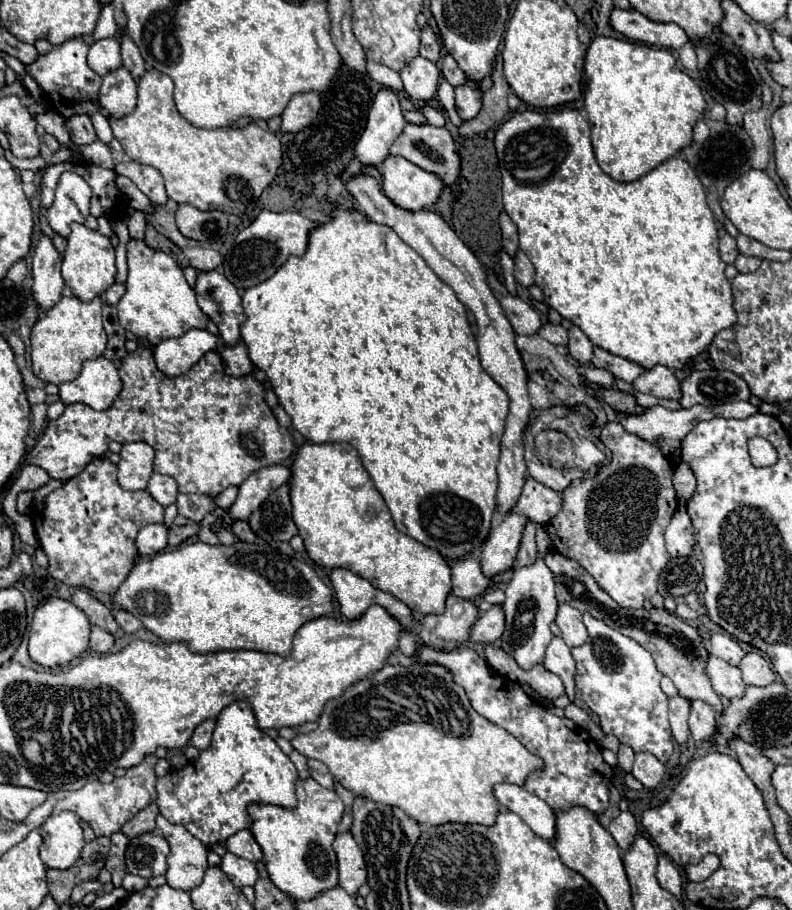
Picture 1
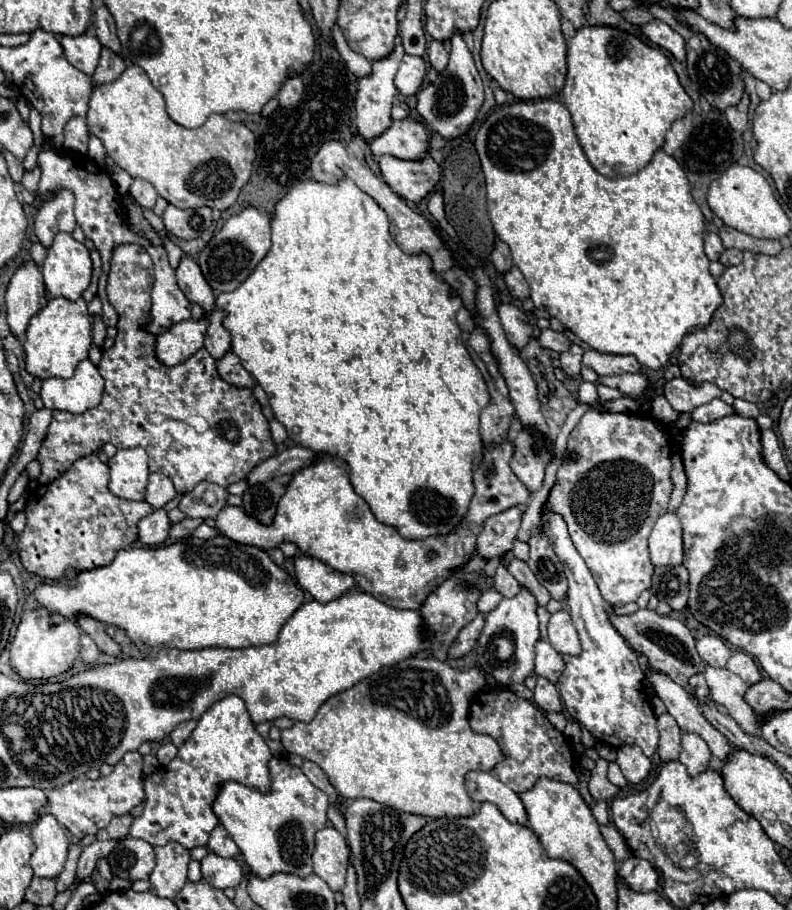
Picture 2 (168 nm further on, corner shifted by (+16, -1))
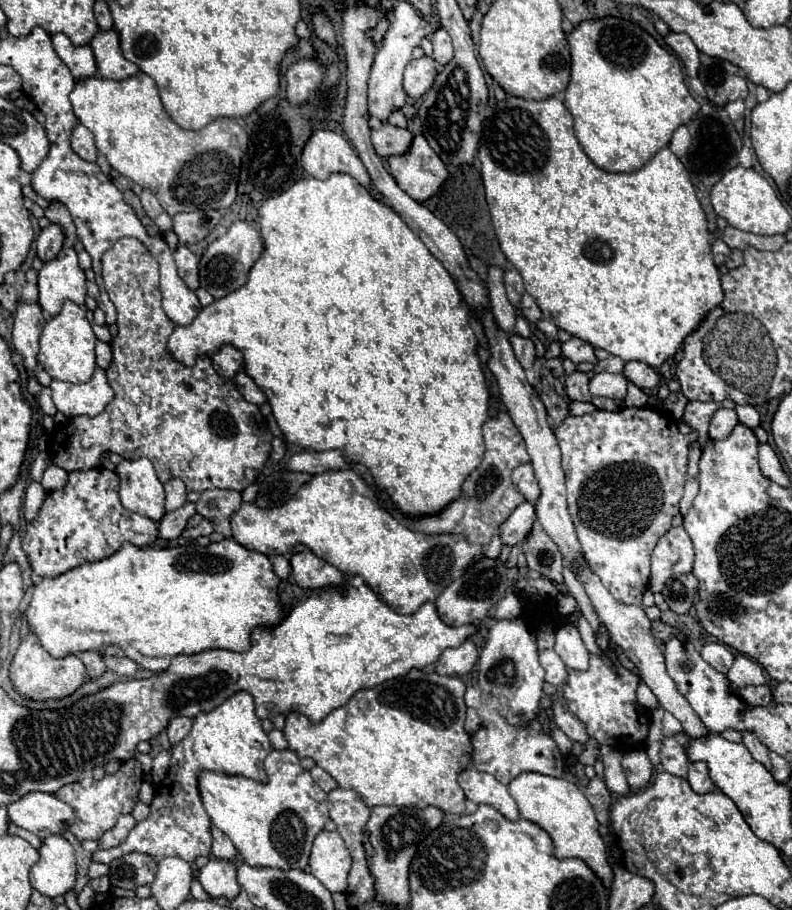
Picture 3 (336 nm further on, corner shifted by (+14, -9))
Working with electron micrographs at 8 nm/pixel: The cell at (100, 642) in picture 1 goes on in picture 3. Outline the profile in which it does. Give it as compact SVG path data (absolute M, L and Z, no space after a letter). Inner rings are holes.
M96 650L80 652L78 658L84 662L86 672L88 672L90 678L98 678L98 676L102 676L102 674L106 672L106 666L104 666L104 662L102 662L102 656L100 656L100 652L96 652Z

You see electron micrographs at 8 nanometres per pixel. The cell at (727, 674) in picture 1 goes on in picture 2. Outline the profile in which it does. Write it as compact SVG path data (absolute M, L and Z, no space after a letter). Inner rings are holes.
M706 666L704 676L710 686L712 700L716 704L722 704L746 734L756 734L758 732L756 718L758 716L754 714L752 706L746 704L746 700L744 700L748 684L740 676L732 674L728 668Z

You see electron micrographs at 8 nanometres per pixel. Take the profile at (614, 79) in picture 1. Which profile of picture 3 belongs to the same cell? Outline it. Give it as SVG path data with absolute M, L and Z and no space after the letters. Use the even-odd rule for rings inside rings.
M620 18L582 22L568 34L568 44L572 54L572 74L564 104L574 116L574 132L582 150L598 168L614 174L640 170L658 150L668 146L672 132L700 110L684 84L680 60L664 50L638 24Z

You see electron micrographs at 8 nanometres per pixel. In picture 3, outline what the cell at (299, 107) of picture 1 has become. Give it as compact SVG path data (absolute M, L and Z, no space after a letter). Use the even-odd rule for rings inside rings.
M300 60L286 72L286 98L290 104L302 104L310 92L314 92L324 78L324 68L314 60Z

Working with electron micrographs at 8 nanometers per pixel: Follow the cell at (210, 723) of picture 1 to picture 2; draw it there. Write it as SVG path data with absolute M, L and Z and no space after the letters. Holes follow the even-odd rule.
M186 720L186 722L178 724L178 726L170 732L170 740L174 742L174 746L182 746L184 740L188 738L188 734L192 734L194 728L196 728L196 720Z

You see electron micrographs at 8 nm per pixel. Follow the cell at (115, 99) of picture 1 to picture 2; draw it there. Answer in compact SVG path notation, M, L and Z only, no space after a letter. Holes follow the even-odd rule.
M102 48L102 54L100 54L100 62L98 62L98 68L92 76L92 80L96 84L104 84L104 82L114 82L122 72L126 70L126 64L124 60L112 52L110 48Z

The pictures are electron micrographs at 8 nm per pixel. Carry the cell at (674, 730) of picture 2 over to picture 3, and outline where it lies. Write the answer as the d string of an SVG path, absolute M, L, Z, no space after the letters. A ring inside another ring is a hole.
M684 732L666 736L660 748L660 764L666 772L674 774L674 776L686 776L688 772L688 742L690 738Z

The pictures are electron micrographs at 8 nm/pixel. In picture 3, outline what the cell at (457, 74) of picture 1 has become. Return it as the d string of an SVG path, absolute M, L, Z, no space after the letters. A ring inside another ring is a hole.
M444 28L436 30L432 36L430 36L430 42L434 46L434 60L440 64L440 66L446 66L446 62L452 60L452 54L454 54L454 48L452 48L452 40L448 36L448 32Z

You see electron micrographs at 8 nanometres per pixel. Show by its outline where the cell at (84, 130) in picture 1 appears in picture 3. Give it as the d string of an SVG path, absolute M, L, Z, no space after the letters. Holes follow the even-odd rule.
M78 124L74 130L72 130L72 134L70 134L70 146L72 146L72 150L82 158L82 160L86 160L86 162L96 162L96 144L94 144L94 136L92 136L92 132L86 128L86 126L82 126L82 124Z

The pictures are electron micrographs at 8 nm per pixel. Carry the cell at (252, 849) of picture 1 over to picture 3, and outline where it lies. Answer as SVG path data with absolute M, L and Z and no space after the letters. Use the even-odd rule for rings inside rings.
M212 826L212 838L214 838L212 840L212 854L216 858L222 858L222 860L234 860L236 858L238 850L230 842L230 838L222 830L218 830L216 826Z

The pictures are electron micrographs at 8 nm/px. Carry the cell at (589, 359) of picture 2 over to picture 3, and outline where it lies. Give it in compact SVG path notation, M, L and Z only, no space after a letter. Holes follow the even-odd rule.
M628 362L624 364L624 378L630 380L632 384L636 384L642 390L652 390L658 386L658 376L656 372L644 364L644 362Z

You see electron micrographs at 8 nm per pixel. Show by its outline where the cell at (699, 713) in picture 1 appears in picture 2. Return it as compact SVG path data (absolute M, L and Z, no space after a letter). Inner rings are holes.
M682 732L680 762L686 766L686 770L688 770L688 774L692 778L696 778L698 774L710 770L710 758L712 758L712 752L710 752L708 744L700 736Z

